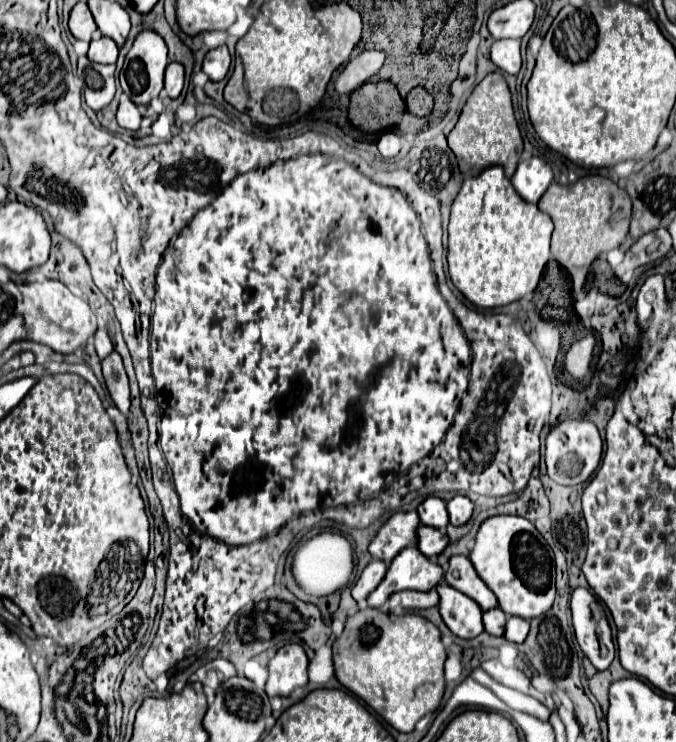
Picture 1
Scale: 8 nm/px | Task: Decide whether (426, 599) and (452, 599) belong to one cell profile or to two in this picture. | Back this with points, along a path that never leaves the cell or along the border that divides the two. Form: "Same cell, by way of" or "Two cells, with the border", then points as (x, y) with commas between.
Two cells, with the border (436, 589), (440, 596), (440, 602), (438, 606)

